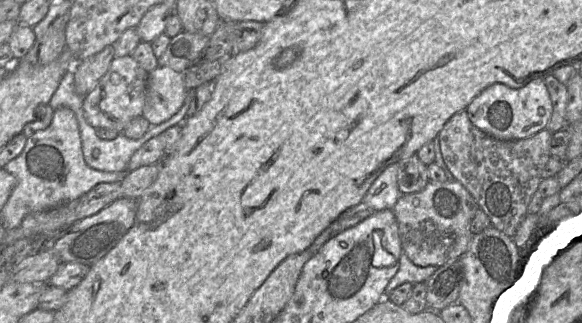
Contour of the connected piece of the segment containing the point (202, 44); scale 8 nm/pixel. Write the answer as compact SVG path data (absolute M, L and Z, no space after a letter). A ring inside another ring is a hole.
M181 31L171 38L166 51L158 58L158 65L185 72L201 60L209 39L205 35Z

